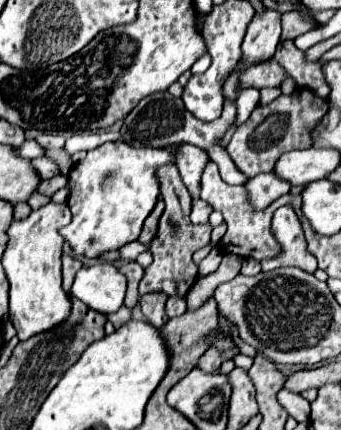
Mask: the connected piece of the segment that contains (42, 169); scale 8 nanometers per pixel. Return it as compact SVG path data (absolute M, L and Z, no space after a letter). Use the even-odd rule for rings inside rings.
M38 157L32 161L32 165L36 165L36 173L40 175L40 179L50 179L52 175L58 175L58 167L54 161L46 159L46 157Z

